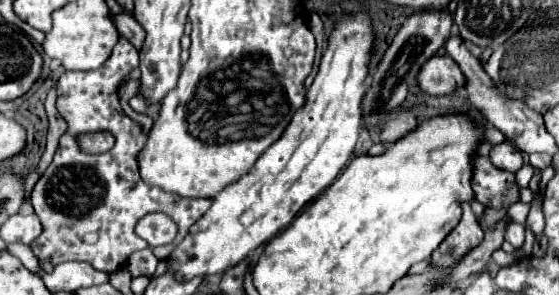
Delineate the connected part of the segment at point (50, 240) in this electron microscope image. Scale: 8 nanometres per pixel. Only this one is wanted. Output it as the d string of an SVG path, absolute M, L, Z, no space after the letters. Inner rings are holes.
M119 37L115 51L103 67L95 71L65 71L61 75L57 85L57 109L67 121L67 131L59 141L51 165L31 191L33 211L43 225L43 233L31 243L31 251L39 261L53 265L63 261L83 261L99 271L115 273L125 267L131 253L147 247L147 243L135 235L133 227L151 211L167 213L179 227L173 243L153 249L155 257L165 259L185 239L189 227L211 207L211 199L179 199L177 195L159 191L159 187L143 185L143 179L139 179L137 155L145 147L147 135L141 131L139 123L131 121L119 109L121 103L117 93L123 77L137 65L139 51L125 37ZM101 131L115 137L113 149L99 155L83 153L77 137Z

